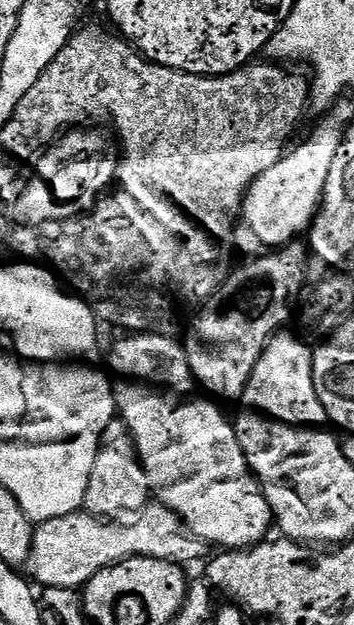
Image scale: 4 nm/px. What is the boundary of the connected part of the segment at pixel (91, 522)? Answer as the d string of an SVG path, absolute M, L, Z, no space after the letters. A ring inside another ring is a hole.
M154 503L141 510L138 519L135 525L118 525L122 523L107 523L101 517L79 511L60 519L41 522L34 530L28 562L29 576L35 582L38 580L39 586L48 589L60 587L81 590L102 569L119 565L130 557L150 557L189 567L193 561L201 562L207 556L206 542L190 536L189 530L170 509Z

